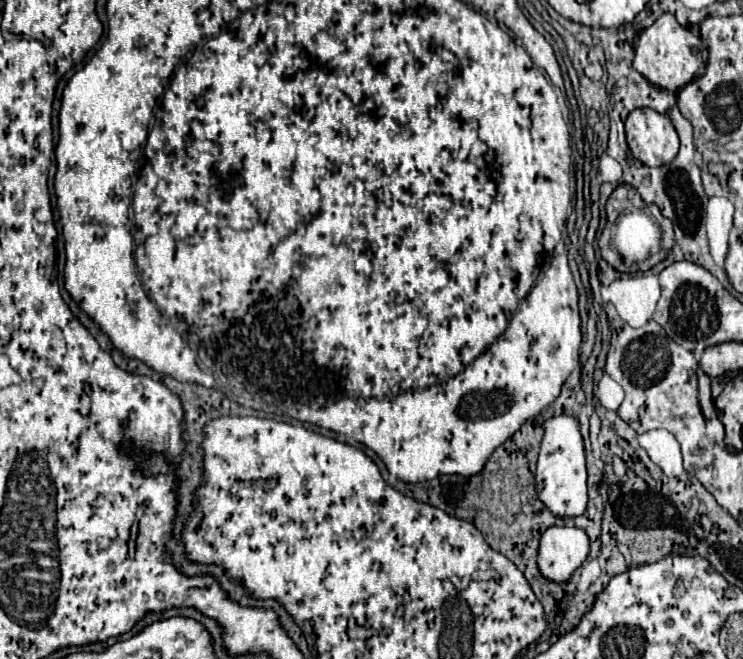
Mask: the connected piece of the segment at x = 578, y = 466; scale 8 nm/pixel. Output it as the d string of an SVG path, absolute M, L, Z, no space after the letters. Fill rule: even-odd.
M560 414L544 420L542 424L544 438L538 456L536 468L536 494L538 498L562 518L584 514L588 494L586 494L586 456L584 456L584 438L580 434L580 422L576 416Z

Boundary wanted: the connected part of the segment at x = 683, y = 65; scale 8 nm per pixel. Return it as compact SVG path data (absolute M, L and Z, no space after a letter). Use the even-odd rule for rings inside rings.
M662 14L650 28L642 32L636 42L636 58L634 68L654 86L660 86L670 92L678 92L688 82L694 80L698 68L702 64L700 54L704 52L700 38L696 38L688 28L680 26L672 14Z

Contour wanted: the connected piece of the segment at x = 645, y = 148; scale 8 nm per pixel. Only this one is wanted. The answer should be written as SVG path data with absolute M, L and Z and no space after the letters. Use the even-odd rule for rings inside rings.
M648 108L634 110L626 118L626 140L632 156L650 168L670 164L680 148L670 118Z

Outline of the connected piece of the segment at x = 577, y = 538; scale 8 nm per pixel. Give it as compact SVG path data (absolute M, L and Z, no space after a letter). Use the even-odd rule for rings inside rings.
M550 526L540 538L538 568L554 582L566 582L586 560L590 538L578 526Z

